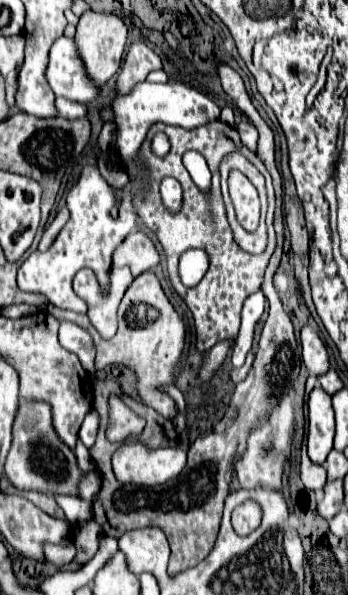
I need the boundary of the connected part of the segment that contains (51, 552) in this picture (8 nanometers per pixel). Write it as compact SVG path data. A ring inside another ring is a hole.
M45 543L45 545L43 545L43 550L49 564L55 568L56 571L58 567L71 562L76 555L74 544L69 545L69 547L65 547Z

